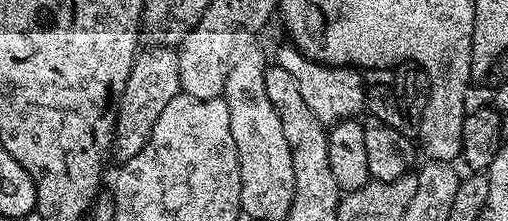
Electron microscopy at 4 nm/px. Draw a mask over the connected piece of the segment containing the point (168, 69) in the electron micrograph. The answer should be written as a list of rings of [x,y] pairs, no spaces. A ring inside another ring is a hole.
[[[170,46],[149,47],[143,47],[134,57],[134,65],[128,74],[128,82],[118,100],[114,117],[113,151],[115,153],[126,152],[125,154],[130,156],[140,154],[164,106],[168,106],[168,102],[172,102],[172,98],[180,94],[180,66],[177,51]]]

